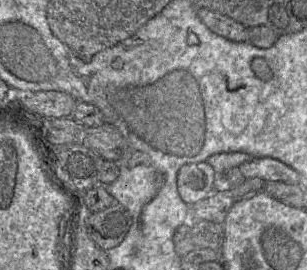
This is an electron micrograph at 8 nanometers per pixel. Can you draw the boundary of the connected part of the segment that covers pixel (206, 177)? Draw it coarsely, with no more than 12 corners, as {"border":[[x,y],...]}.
{"border":[[205,162],[185,164],[177,188],[190,207],[214,191],[217,174]]}

